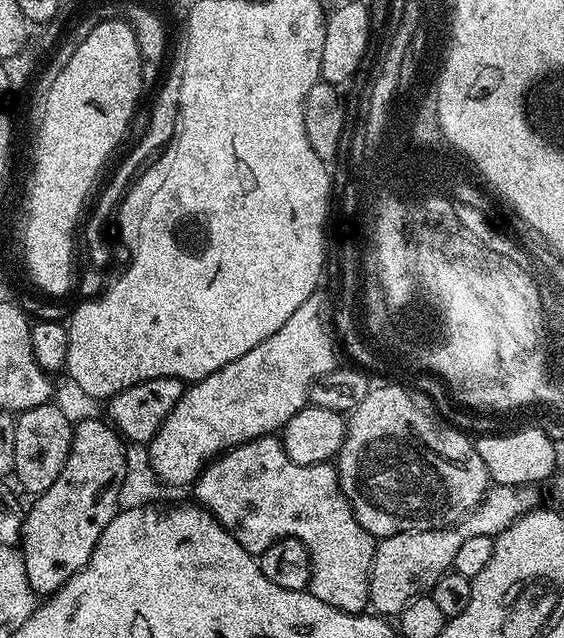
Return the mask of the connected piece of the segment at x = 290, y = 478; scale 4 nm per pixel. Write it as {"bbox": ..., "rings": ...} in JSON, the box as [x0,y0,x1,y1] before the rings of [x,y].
{"bbox":[195,435,377,614],"rings":[[[279,435],[259,436],[217,456],[196,477],[195,488],[195,503],[202,508],[207,508],[210,515],[218,520],[220,525],[227,528],[246,551],[259,554],[276,540],[287,536],[298,538],[306,546],[312,563],[310,585],[312,595],[343,612],[360,614],[369,607],[368,571],[372,568],[377,541],[369,532],[362,530],[358,518],[348,504],[348,499],[342,494],[340,478],[336,475],[336,469],[331,463],[290,462],[284,449],[283,439]]]}

